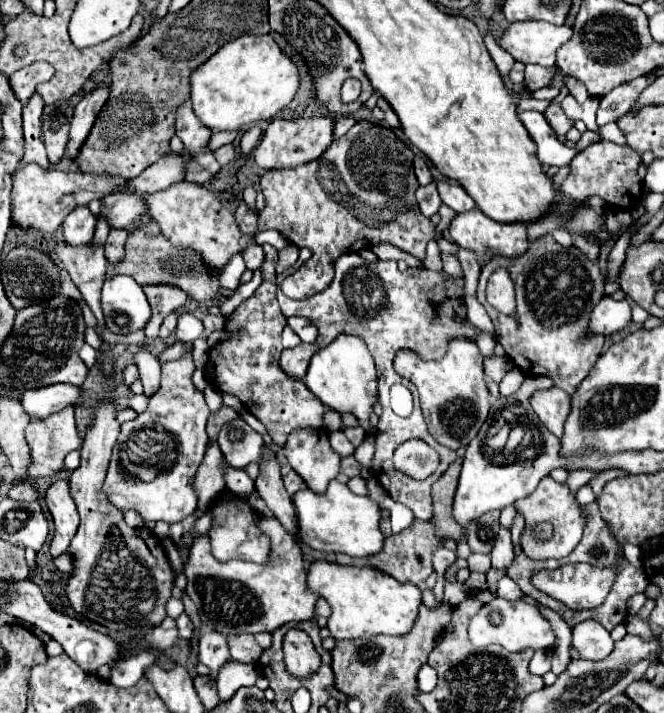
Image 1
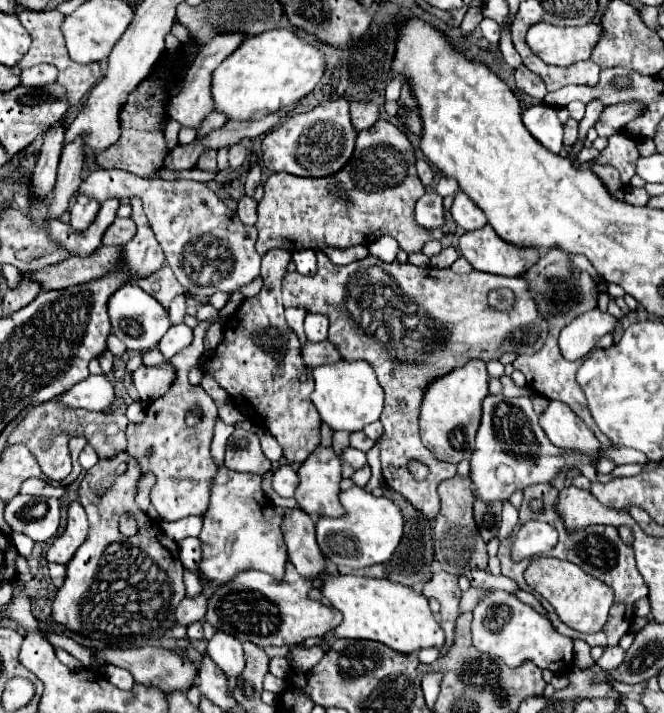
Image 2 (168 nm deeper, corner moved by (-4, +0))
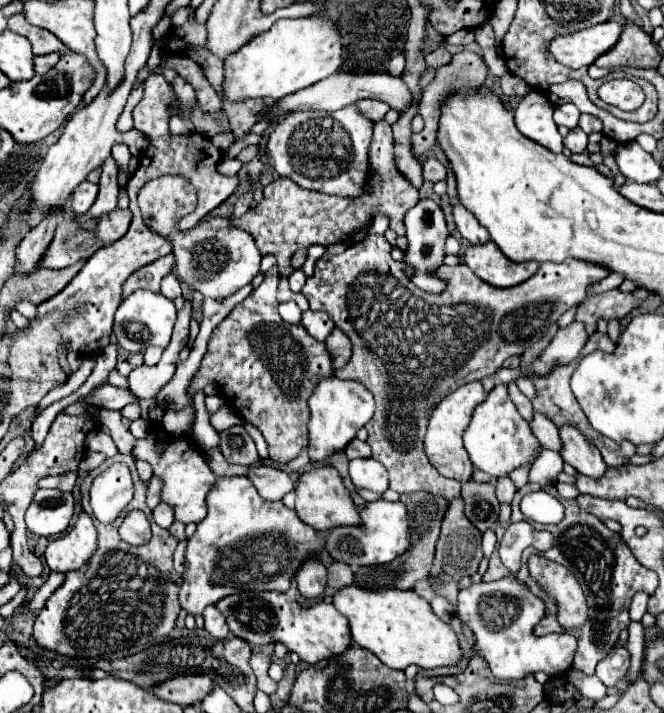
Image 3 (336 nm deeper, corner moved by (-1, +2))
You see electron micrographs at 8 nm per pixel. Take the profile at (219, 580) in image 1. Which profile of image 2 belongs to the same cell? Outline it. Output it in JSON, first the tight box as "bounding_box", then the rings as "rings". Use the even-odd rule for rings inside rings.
{"bounding_box":[206,561,342,647],"rings":[[[290,561],[286,565],[284,581],[276,581],[262,571],[246,571],[214,591],[208,603],[206,621],[210,621],[216,629],[230,633],[238,641],[250,641],[258,647],[294,647],[308,637],[324,637],[342,623],[342,613],[322,605],[320,601],[308,599],[310,589],[312,581],[300,577]]]}

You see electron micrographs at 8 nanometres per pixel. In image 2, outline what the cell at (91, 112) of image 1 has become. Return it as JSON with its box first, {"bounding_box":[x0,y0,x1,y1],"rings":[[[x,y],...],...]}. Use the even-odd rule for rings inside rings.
{"bounding_box":[50,141,84,219],"rings":[[[74,141],[64,147],[60,167],[58,167],[58,179],[54,185],[54,193],[50,197],[50,219],[58,219],[62,213],[66,213],[70,197],[78,193],[78,185],[82,183],[82,165],[84,165],[84,153],[82,153],[82,141]]]}

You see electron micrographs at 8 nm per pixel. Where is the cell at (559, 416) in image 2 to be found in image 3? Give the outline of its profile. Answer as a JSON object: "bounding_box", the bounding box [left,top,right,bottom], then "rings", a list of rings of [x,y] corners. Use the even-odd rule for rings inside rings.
{"bounding_box":[559,425,607,479],"rings":[[[561,425],[559,437],[561,437],[561,457],[565,463],[573,465],[579,473],[593,479],[599,479],[605,473],[607,465],[603,463],[599,449],[589,439],[585,439],[575,427]]]}

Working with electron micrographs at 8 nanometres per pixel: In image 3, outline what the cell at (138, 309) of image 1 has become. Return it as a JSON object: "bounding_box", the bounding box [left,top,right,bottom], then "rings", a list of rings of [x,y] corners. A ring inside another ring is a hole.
{"bounding_box":[113,289,175,353],"rings":[[[137,289],[121,301],[115,313],[113,333],[117,337],[119,347],[123,347],[129,353],[143,353],[151,343],[159,347],[167,347],[173,333],[173,325],[175,325],[175,305],[161,293]]]}

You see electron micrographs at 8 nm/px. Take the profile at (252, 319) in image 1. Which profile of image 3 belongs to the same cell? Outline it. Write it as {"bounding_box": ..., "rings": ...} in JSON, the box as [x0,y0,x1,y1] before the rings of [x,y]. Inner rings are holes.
{"bounding_box":[163,255,333,463],"rings":[[[273,255],[263,257],[261,273],[265,277],[263,283],[213,329],[209,349],[189,383],[189,405],[179,411],[167,409],[163,415],[163,427],[171,435],[185,433],[195,421],[195,393],[205,385],[215,385],[227,403],[263,433],[269,445],[269,457],[277,463],[289,463],[309,445],[307,399],[319,379],[333,373],[333,367],[325,343],[311,339],[301,325],[289,325],[281,319],[277,309],[279,271]]]}

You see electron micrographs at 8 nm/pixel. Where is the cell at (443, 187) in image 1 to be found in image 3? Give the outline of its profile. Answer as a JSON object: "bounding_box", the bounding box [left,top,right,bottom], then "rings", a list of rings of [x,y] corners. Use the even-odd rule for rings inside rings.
{"bounding_box":[453,205,489,243],"rings":[[[463,205],[453,207],[453,219],[455,219],[455,225],[457,225],[461,237],[465,237],[469,243],[485,243],[489,239],[487,229]]]}

